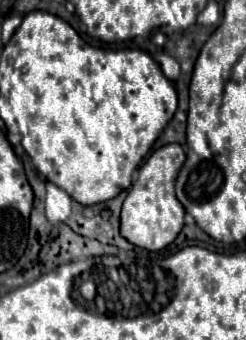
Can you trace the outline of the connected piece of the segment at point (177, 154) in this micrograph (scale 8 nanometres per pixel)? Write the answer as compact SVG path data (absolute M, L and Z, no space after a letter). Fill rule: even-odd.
M168 144L156 150L138 170L138 180L132 184L122 204L120 234L134 246L158 252L172 244L184 228L184 206L176 200L176 176L184 166L186 152L180 144Z

